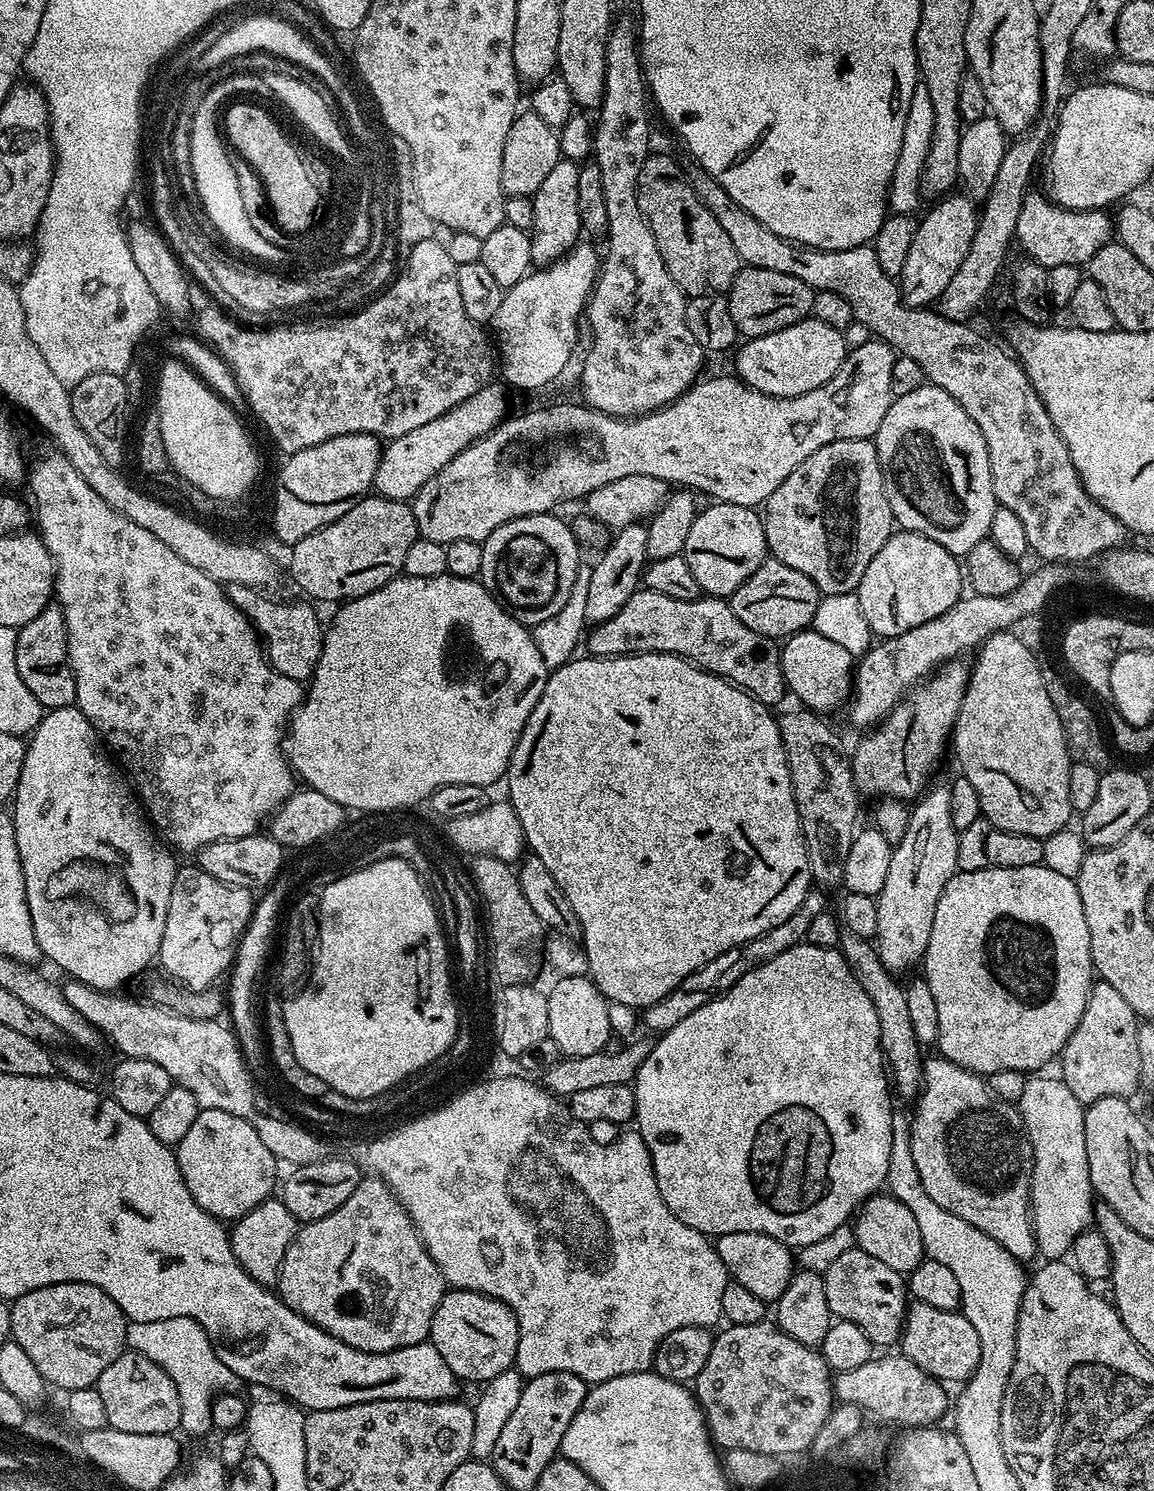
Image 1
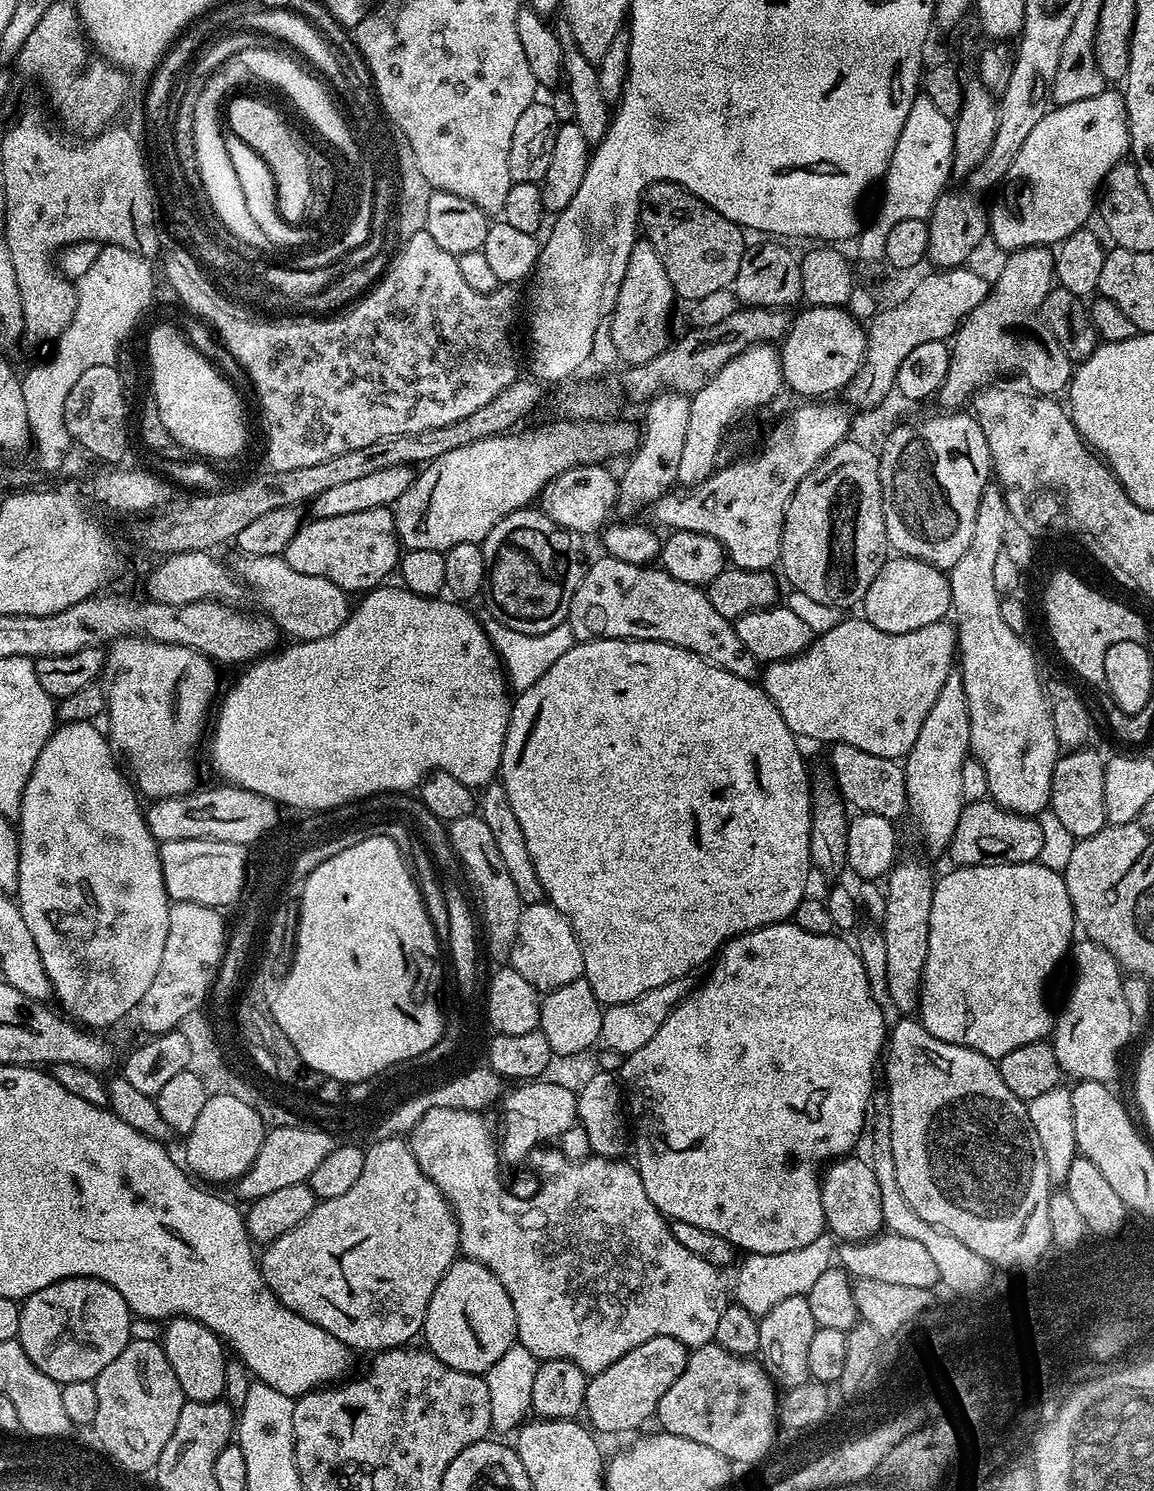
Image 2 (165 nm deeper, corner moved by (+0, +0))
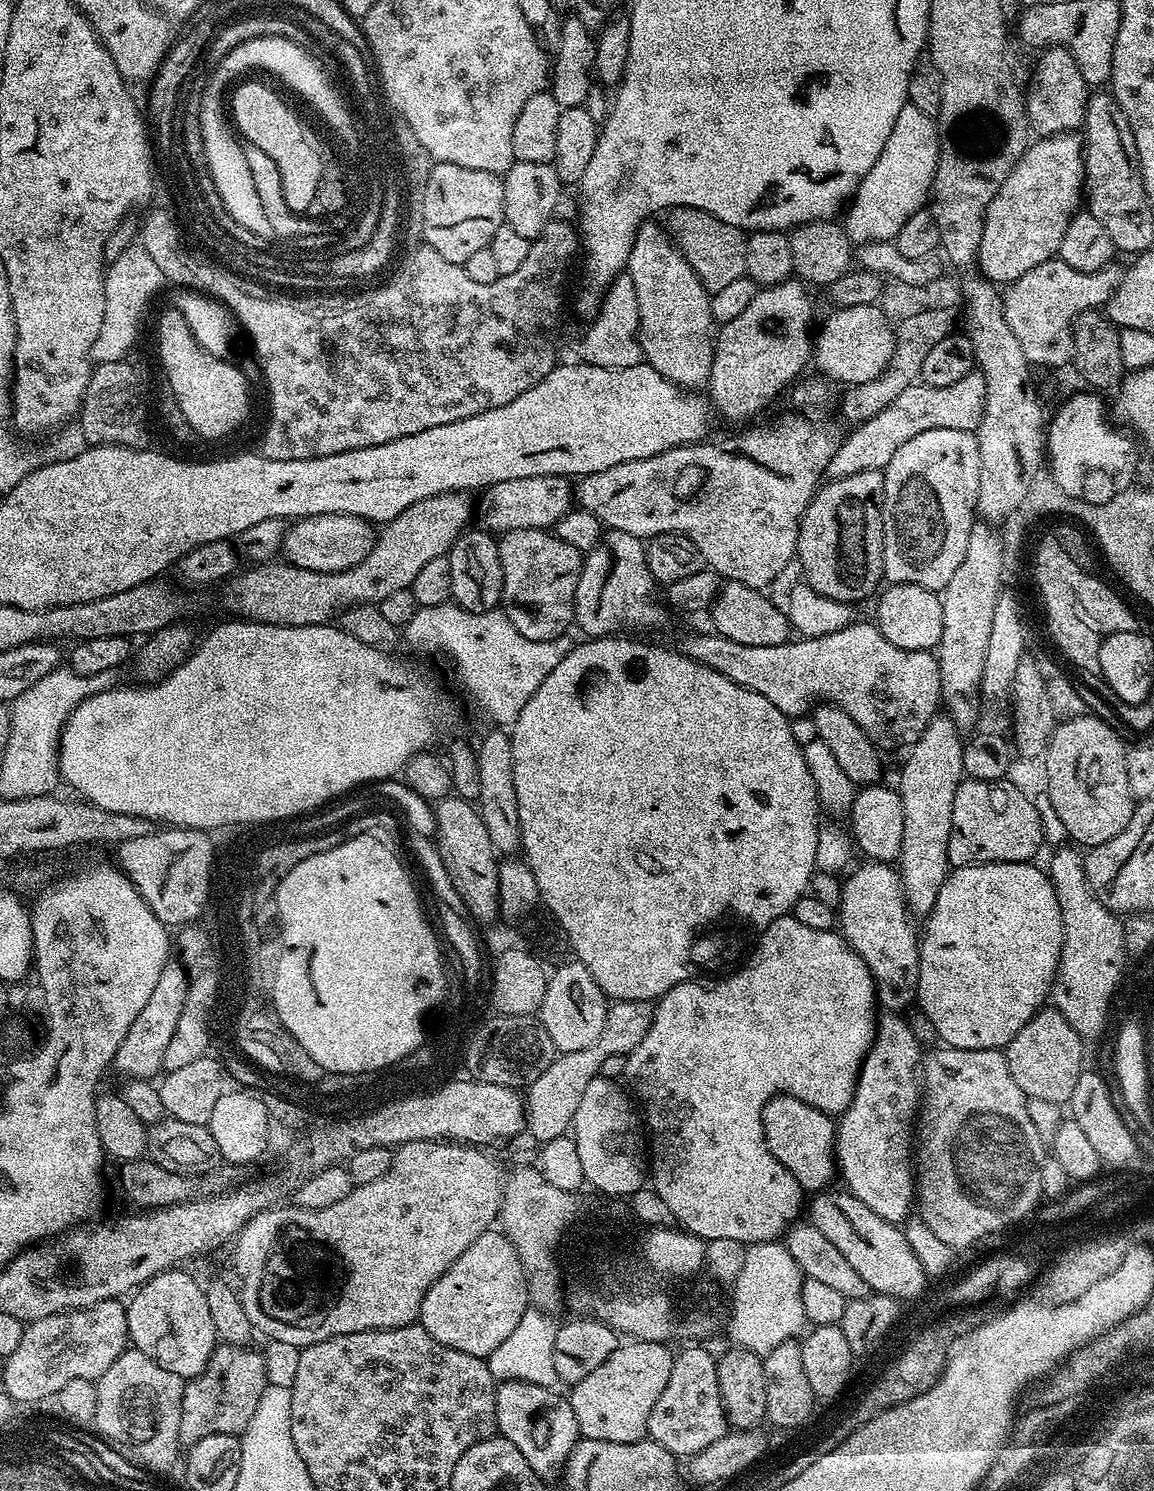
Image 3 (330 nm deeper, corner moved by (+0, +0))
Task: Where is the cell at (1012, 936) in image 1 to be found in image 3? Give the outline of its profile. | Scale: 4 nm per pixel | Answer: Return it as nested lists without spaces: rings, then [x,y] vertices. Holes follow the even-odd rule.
[[[1025,862],[952,868],[942,890],[938,890],[938,902],[934,902],[926,917],[928,929],[923,929],[920,940],[920,977],[914,1000],[947,1047],[1003,1050],[1049,999],[1060,961],[1064,927],[1052,880],[1043,867],[1036,866]]]

